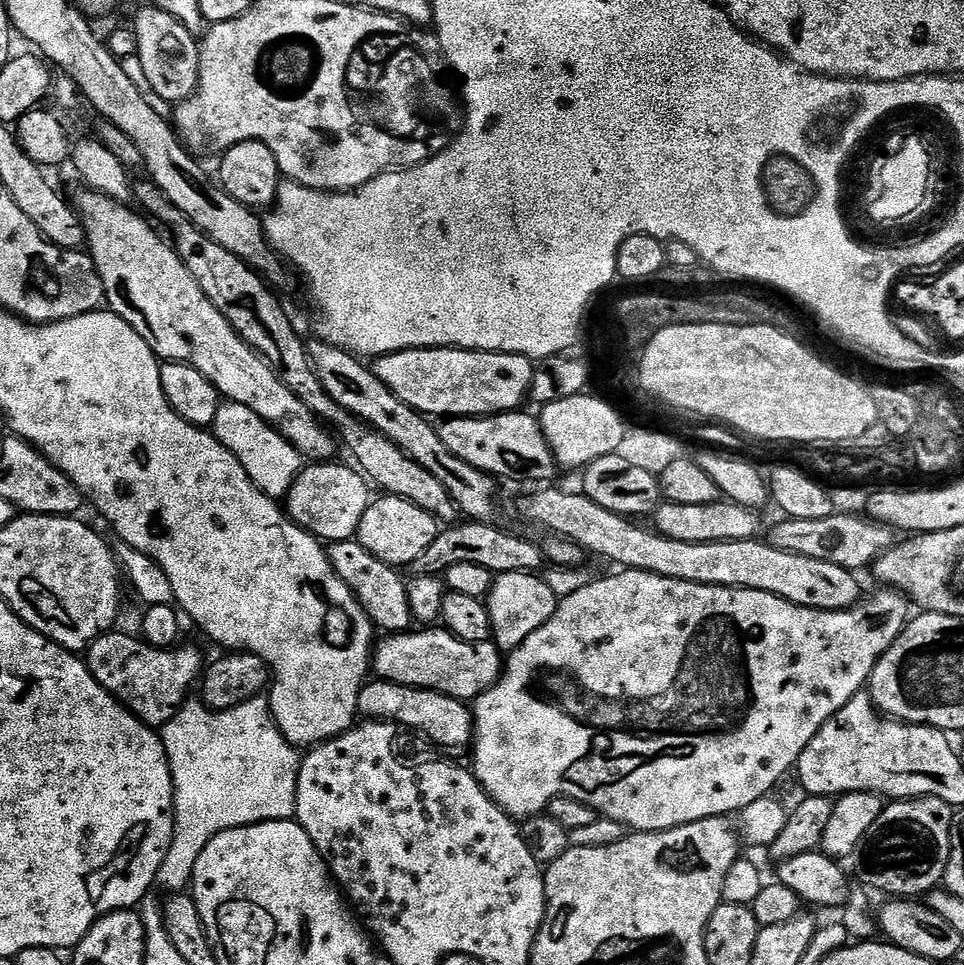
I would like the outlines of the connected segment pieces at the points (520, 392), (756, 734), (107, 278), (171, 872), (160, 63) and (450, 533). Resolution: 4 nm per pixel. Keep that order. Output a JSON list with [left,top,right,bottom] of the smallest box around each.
[[371,348,533,418],[470,570,910,832],[74,186,333,462],[156,694,301,890],[132,4,200,104],[415,521,543,576]]

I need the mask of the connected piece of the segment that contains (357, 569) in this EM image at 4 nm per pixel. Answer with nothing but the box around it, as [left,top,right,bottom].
[326,538,414,634]

